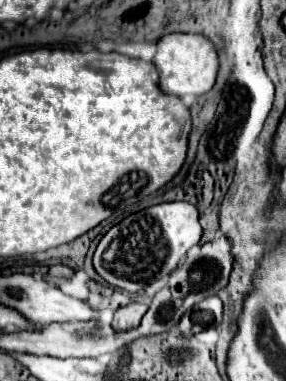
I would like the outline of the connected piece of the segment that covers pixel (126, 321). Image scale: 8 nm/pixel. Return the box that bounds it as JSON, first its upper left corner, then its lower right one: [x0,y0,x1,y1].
[111,302,147,330]

